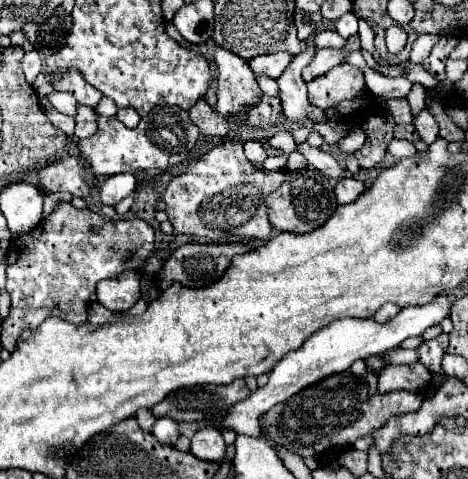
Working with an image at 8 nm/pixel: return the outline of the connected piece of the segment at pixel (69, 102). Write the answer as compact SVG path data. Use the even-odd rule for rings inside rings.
M53 93L53 95L49 95L49 101L57 111L61 111L69 117L77 115L77 101L75 101L75 97L71 97L71 93Z

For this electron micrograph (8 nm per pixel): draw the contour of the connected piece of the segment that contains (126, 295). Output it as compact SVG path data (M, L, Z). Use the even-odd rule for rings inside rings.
M137 271L121 273L113 279L103 279L97 285L97 303L113 313L131 309L141 299L141 275Z

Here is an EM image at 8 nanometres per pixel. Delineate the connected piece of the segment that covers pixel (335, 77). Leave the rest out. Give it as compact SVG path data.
M343 63L309 83L309 101L313 107L325 111L329 107L335 107L339 101L357 97L363 89L363 71L359 67Z

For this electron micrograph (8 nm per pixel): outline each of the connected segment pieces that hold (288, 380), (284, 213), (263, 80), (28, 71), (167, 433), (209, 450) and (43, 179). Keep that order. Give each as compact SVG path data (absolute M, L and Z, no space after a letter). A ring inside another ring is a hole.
M439 295L439 297L435 297L435 301L431 301L423 307L405 307L399 313L399 317L395 317L387 323L377 323L373 319L333 321L331 325L319 329L319 333L313 333L301 345L301 349L297 349L295 353L289 353L287 357L283 357L283 361L279 361L279 365L271 371L269 383L265 387L259 387L257 391L253 391L247 399L233 405L227 411L225 417L215 419L215 425L217 425L219 431L221 429L231 429L235 435L259 437L259 433L261 433L259 419L273 405L287 401L289 397L293 397L301 389L305 389L309 385L315 385L315 381L323 381L329 375L337 375L337 373L347 371L351 367L351 363L357 361L357 359L367 359L371 355L377 355L377 353L383 353L387 349L397 347L407 337L421 335L427 327L441 323L447 317L449 311L451 311L451 299L447 295Z
M301 169L289 171L285 181L277 191L267 197L267 215L277 231L289 233L311 233L313 229L321 227L337 209L333 183L315 169Z
M257 77L257 83L261 87L261 91L265 95L271 95L271 97L279 97L279 89L277 89L277 83L269 77Z
M31 49L31 51L25 53L21 69L23 69L23 73L25 73L27 83L29 83L31 87L35 87L35 79L37 79L37 75L43 71L43 67L41 67L41 57L39 57L39 53L37 53L35 49Z
M163 417L163 419L157 419L155 425L151 427L151 433L153 437L163 443L163 445L175 445L175 441L179 439L179 423L169 419L169 417Z
M203 427L191 437L191 453L203 461L221 461L225 449L223 435L213 427Z
M65 155L49 163L37 175L39 187L45 193L69 191L73 197L87 197L91 193L91 187L85 177L85 159L81 155Z

